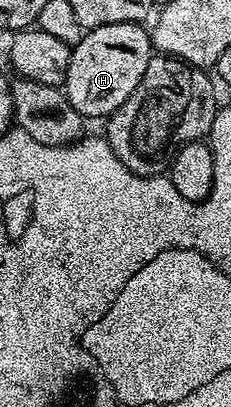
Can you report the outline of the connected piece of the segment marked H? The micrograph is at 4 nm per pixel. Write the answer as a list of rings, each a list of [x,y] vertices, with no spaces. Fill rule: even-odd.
[[[115,23],[91,28],[82,41],[72,47],[70,65],[62,90],[70,105],[83,117],[96,119],[107,117],[138,89],[146,65],[150,65],[154,54],[152,37],[147,26],[138,23]]]

